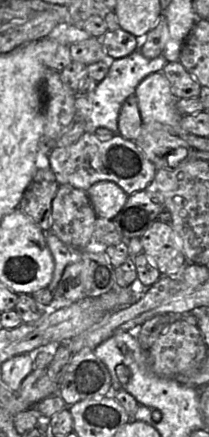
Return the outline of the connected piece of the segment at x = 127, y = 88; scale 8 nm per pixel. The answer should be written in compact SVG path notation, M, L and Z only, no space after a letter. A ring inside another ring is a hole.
M139 50L126 57L109 60L109 71L106 77L92 92L85 96L77 96L75 100L76 115L84 120L85 132L94 133L97 128L103 127L118 134L119 111L125 99L134 95L136 87L144 78L152 73L162 72L167 63L163 56L147 59Z

